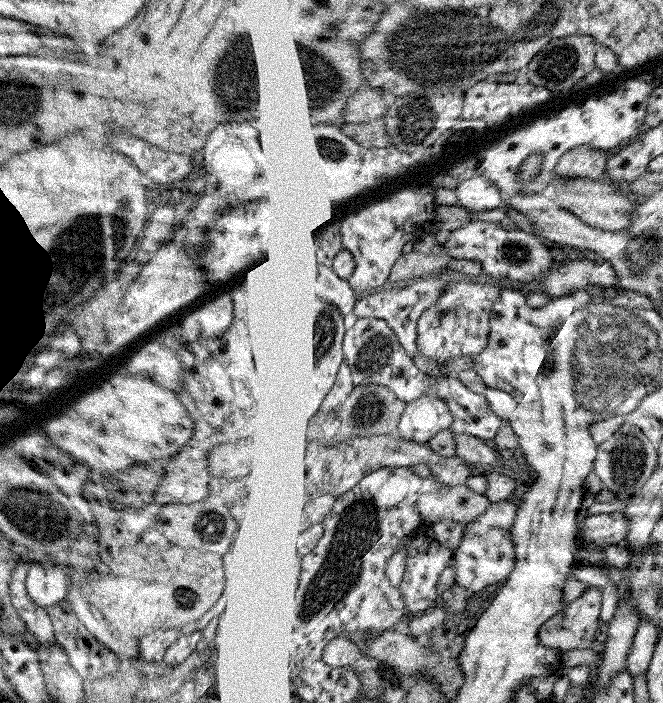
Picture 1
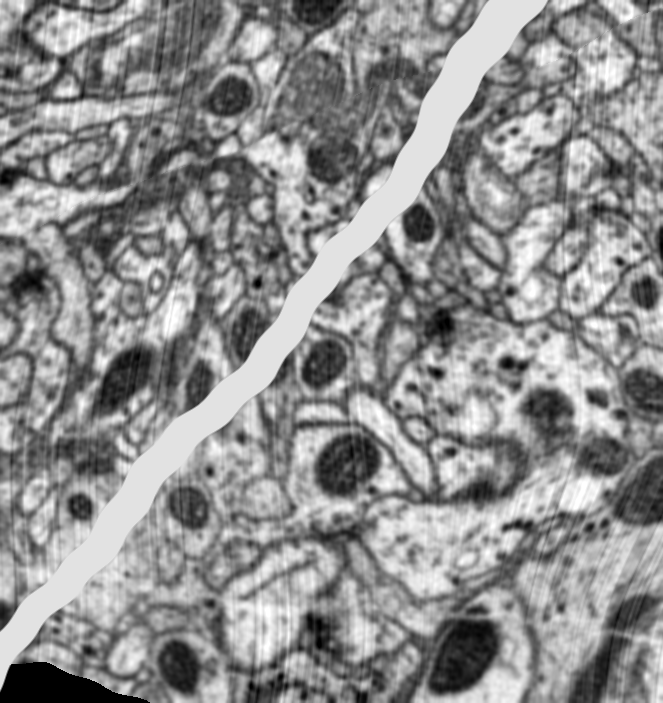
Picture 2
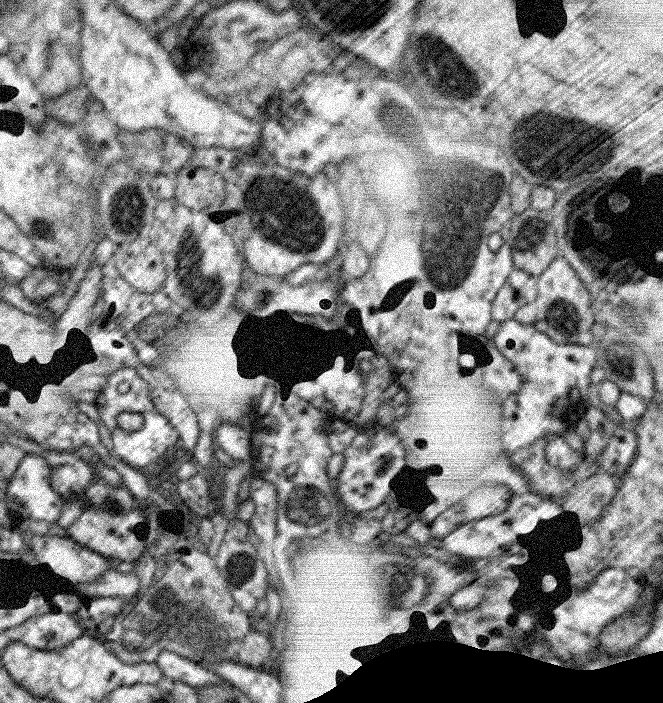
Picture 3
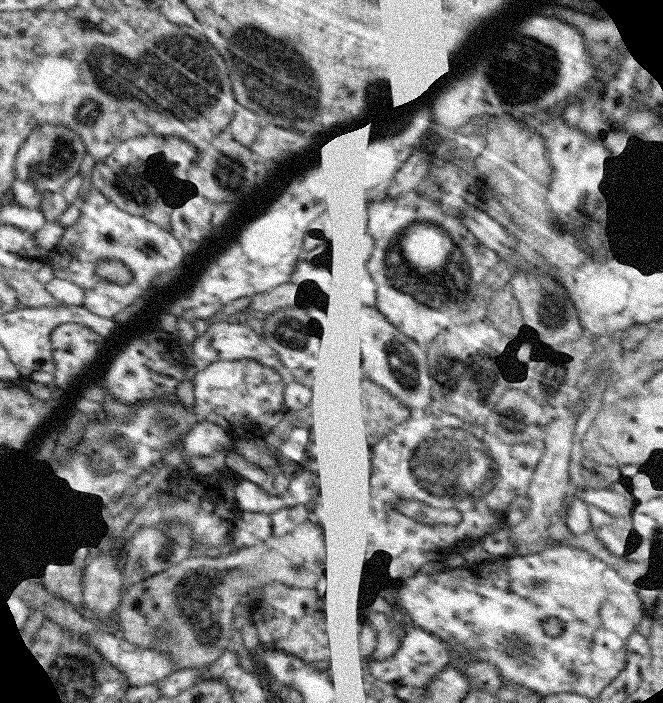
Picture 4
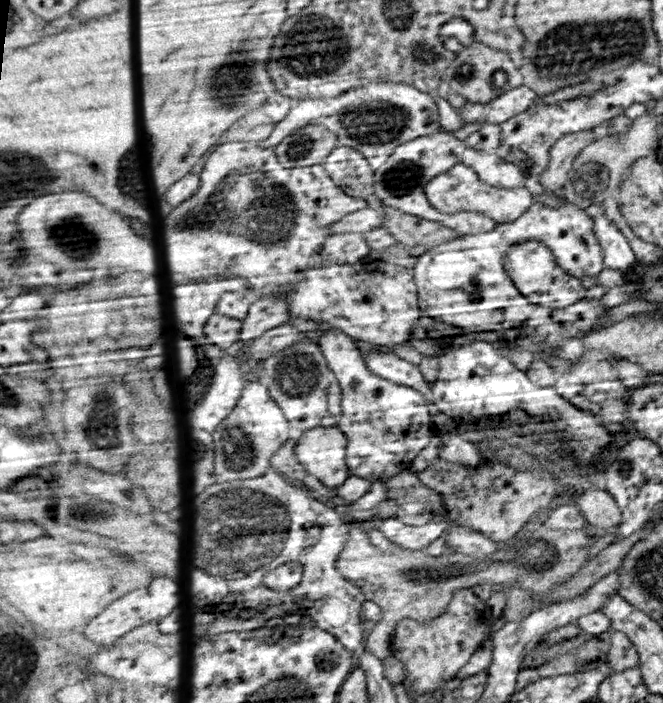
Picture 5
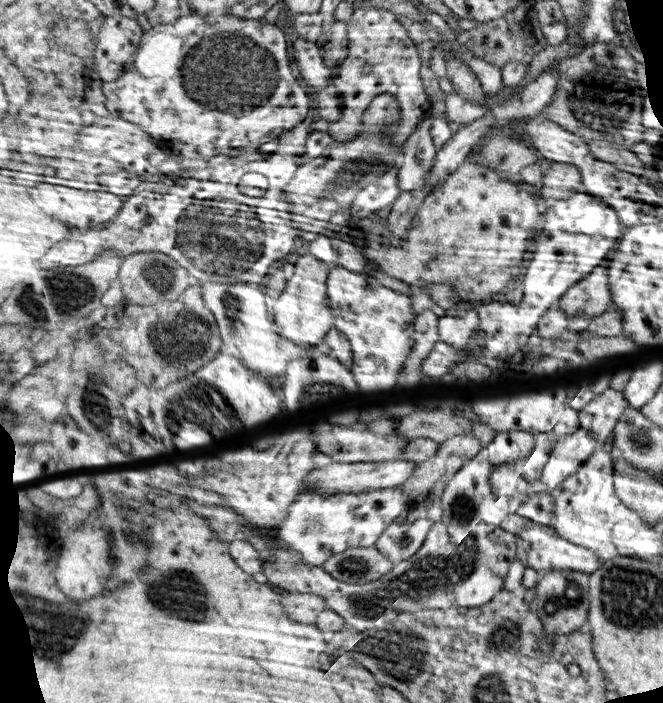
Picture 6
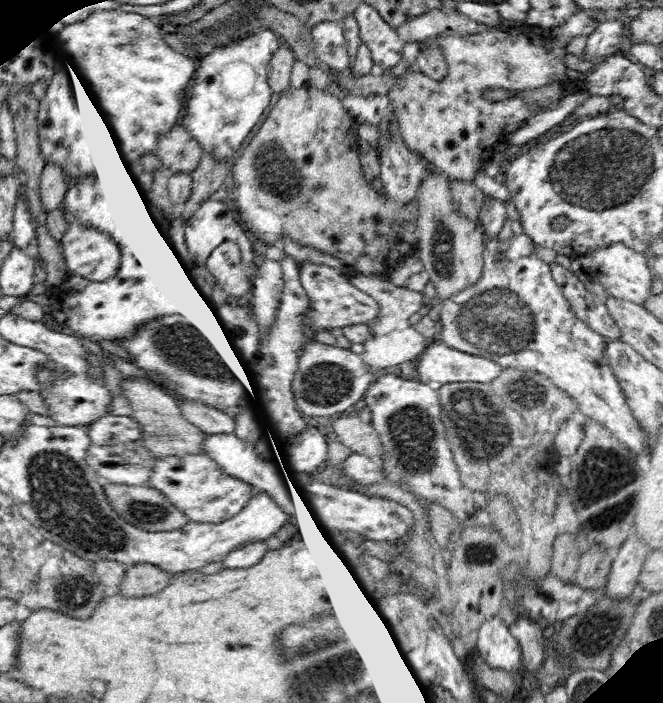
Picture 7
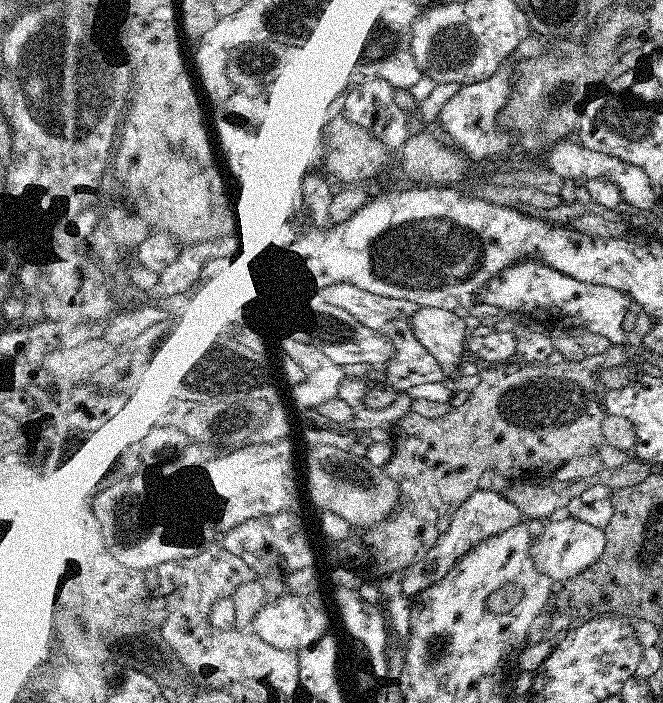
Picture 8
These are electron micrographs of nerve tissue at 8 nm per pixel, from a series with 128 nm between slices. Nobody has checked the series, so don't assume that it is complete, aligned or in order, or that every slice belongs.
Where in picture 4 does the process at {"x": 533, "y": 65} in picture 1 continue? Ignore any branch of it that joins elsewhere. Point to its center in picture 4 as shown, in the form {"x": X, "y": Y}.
{"x": 49, "y": 158}

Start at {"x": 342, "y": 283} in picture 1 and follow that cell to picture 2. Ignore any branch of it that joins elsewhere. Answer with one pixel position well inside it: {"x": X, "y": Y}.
{"x": 368, "y": 411}

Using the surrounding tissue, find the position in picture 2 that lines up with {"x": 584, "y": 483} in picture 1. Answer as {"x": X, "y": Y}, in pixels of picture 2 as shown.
{"x": 203, "y": 140}

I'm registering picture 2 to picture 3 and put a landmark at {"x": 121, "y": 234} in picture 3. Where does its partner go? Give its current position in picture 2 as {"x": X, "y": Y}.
{"x": 180, "y": 500}

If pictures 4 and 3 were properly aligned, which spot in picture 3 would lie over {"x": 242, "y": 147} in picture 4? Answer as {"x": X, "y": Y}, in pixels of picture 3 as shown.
{"x": 528, "y": 209}

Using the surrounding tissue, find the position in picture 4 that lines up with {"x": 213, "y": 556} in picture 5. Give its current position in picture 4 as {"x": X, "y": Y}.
{"x": 486, "y": 480}

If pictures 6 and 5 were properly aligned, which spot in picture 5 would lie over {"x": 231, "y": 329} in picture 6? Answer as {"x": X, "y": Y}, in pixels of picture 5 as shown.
{"x": 224, "y": 449}

